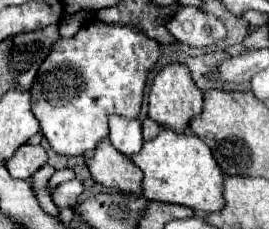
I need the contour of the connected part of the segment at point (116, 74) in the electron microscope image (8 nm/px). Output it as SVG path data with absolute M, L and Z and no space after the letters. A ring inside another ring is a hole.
M92 20L84 24L72 38L58 38L52 44L52 50L42 62L32 84L32 112L38 118L40 130L54 148L54 152L64 156L84 156L88 152L94 152L94 148L104 138L108 138L110 114L136 118L142 108L146 80L160 56L160 44L130 24L104 24Z

